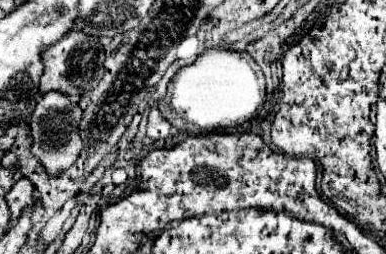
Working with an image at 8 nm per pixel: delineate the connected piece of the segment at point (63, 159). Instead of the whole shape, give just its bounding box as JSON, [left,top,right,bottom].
[30,91,82,177]

